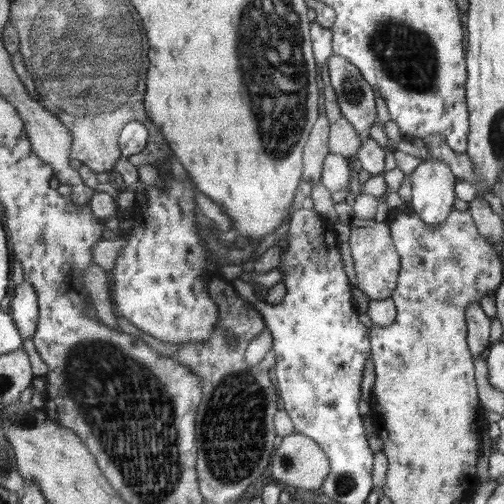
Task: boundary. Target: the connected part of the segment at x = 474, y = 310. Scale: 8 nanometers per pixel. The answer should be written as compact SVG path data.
M478 302L466 306L464 314L466 324L466 346L472 359L479 357L483 350L491 345L488 342L490 320L481 310Z

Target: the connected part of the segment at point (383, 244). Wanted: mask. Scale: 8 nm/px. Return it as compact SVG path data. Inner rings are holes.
M353 216L348 225L350 228L348 245L357 279L357 288L371 300L383 300L395 288L400 267L399 255L395 252L388 226L385 221L376 222L374 219L358 219Z

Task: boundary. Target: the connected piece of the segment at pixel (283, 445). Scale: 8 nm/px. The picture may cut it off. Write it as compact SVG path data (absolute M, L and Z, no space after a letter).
M297 432L276 441L270 464L273 479L300 490L319 490L329 472L327 457L317 443Z

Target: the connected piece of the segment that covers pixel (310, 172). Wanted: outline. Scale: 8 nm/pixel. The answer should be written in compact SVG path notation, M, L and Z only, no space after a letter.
M319 113L302 148L302 173L300 180L310 186L320 182L324 156L328 153L328 122L324 113Z

